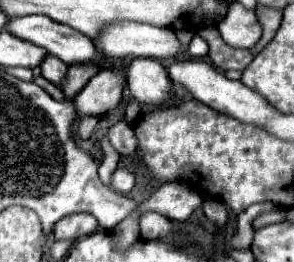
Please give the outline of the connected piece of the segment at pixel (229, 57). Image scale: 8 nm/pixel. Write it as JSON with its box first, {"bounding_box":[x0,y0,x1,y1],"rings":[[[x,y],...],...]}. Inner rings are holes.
{"bounding_box":[198,26,254,70],"rings":[[[204,26],[202,30],[198,30],[198,34],[208,42],[210,58],[212,58],[214,66],[218,66],[220,70],[244,70],[254,58],[254,54],[250,50],[230,48],[222,40],[216,26]]]}

